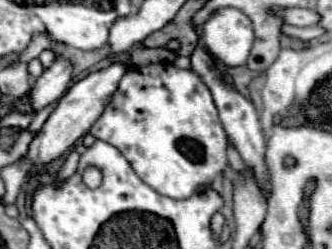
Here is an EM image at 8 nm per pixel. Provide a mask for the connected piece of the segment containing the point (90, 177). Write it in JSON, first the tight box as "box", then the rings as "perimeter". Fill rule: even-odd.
{"box":[83,166,101,188],"perimeter":[[[89,166],[89,168],[83,172],[83,180],[85,180],[85,184],[87,184],[89,188],[97,188],[97,186],[101,184],[101,172],[99,172],[97,168]]]}

